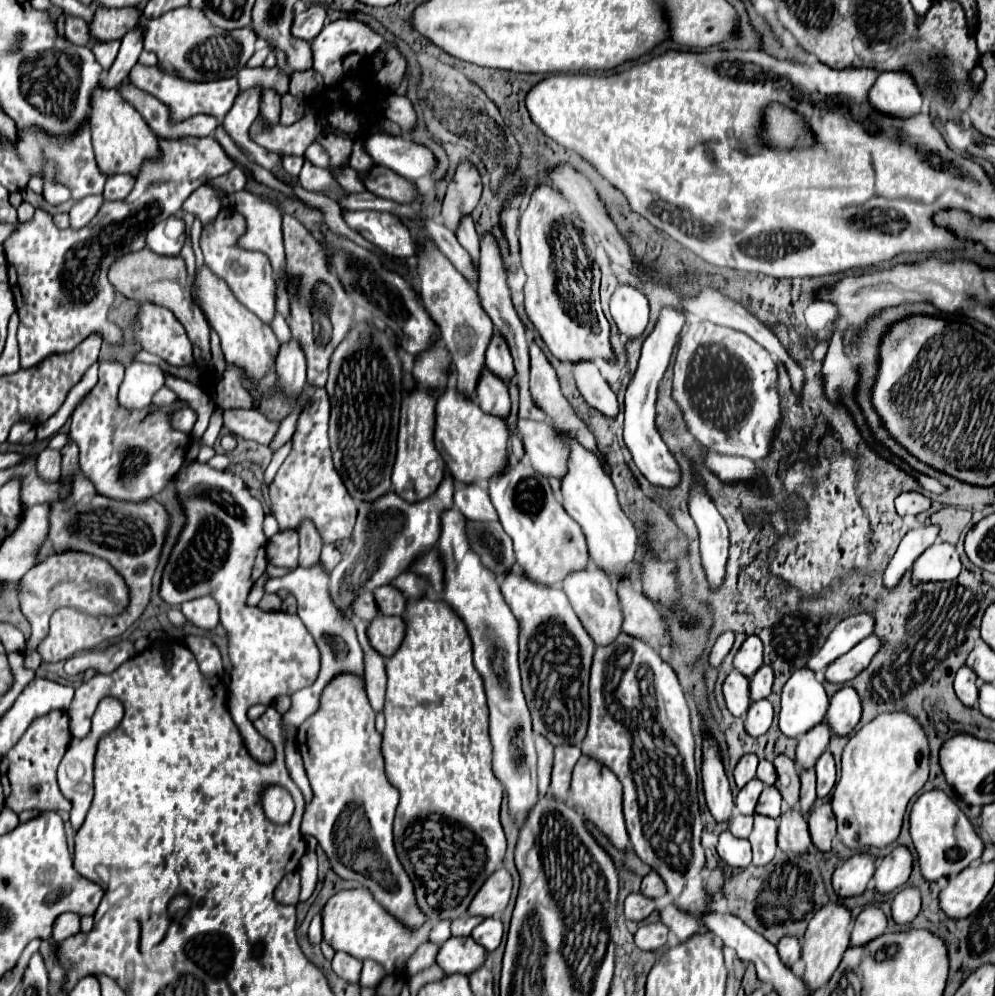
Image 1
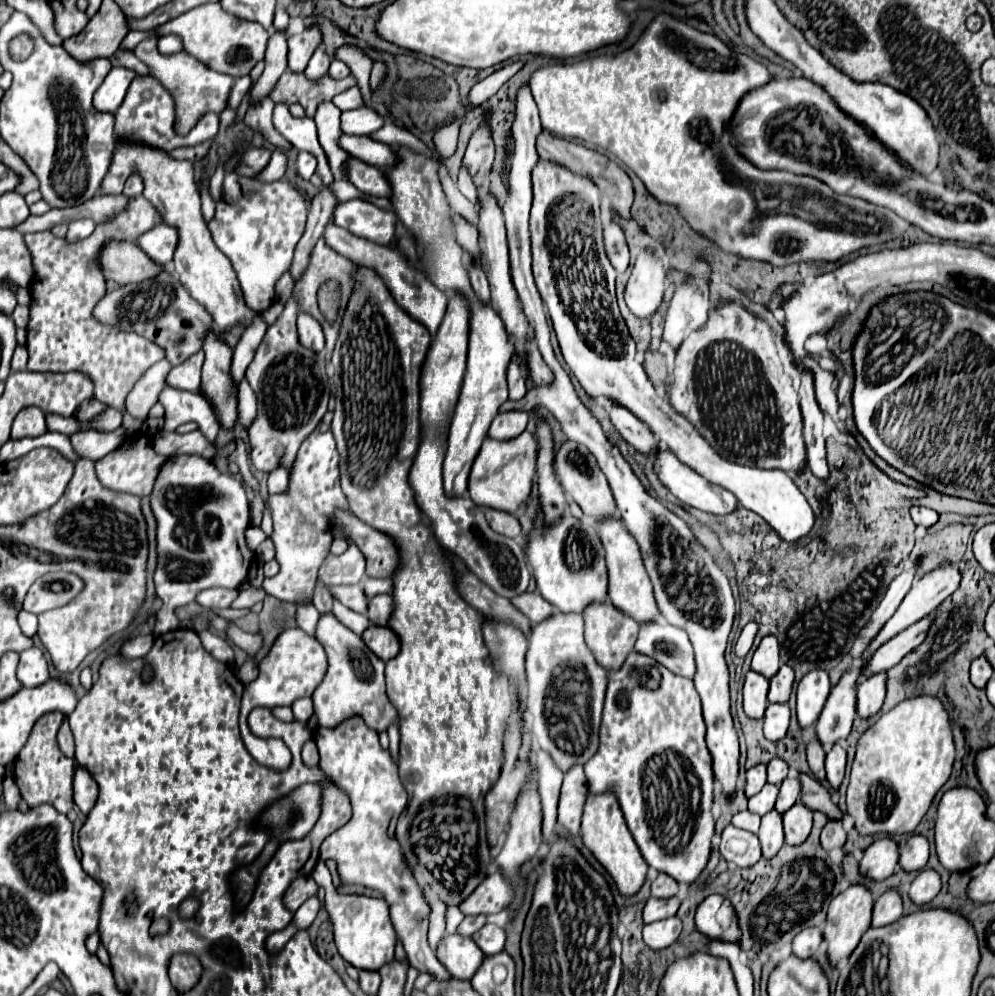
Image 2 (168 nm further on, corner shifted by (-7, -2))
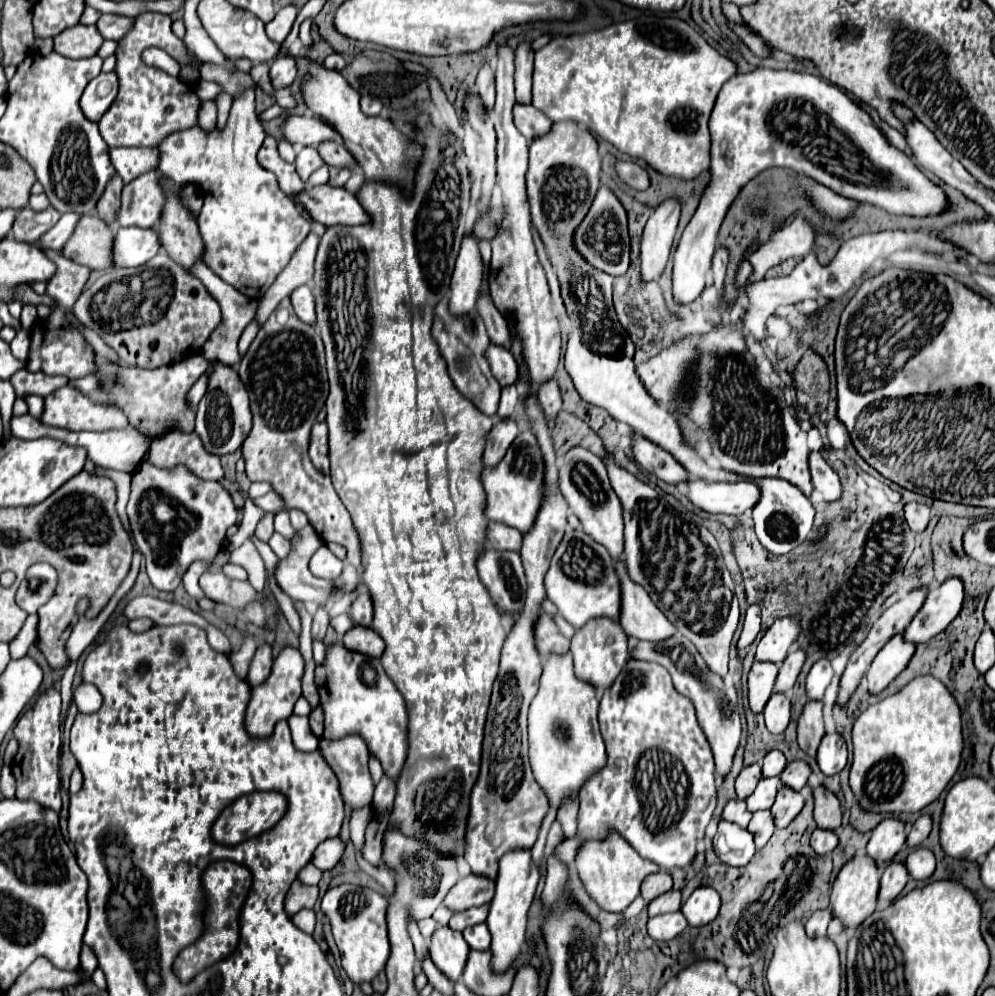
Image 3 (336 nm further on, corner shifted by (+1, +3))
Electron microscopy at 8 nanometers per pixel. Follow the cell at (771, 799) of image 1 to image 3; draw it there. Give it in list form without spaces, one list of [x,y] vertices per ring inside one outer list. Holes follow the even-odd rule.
[[[792,761],[792,763],[786,765],[780,779],[782,779],[784,785],[792,787],[794,791],[800,791],[800,789],[806,787],[810,773],[812,773],[812,769],[810,769],[810,765],[806,761]]]

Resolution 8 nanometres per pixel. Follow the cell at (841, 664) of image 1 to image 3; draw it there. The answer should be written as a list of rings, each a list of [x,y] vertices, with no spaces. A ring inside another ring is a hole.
[[[948,577],[936,589],[930,589],[922,609],[916,613],[904,635],[914,643],[924,643],[942,633],[958,615],[964,603],[964,583],[960,577]]]

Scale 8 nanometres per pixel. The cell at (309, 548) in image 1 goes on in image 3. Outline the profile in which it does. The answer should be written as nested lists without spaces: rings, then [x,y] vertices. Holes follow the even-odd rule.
[[[318,607],[318,611],[314,613],[314,623],[312,623],[312,639],[324,641],[326,629],[328,629],[328,613],[324,607]]]

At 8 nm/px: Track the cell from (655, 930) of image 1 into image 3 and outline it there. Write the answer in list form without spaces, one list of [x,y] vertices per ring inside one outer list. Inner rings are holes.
[[[680,911],[666,913],[666,915],[658,915],[658,917],[650,917],[648,935],[656,941],[670,941],[670,939],[678,937],[686,927],[688,927],[688,921]]]

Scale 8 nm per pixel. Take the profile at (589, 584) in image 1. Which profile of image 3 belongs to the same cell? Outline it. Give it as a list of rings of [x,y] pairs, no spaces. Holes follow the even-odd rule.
[[[594,619],[594,623],[576,631],[570,653],[574,659],[574,673],[580,681],[596,687],[598,691],[606,691],[612,687],[620,671],[628,661],[628,647],[626,647],[626,633],[618,623],[610,623],[610,619]]]

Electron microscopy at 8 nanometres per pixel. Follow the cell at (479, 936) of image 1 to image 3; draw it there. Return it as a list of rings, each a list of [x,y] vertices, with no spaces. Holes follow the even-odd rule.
[[[486,923],[468,927],[468,929],[464,931],[464,939],[466,939],[466,943],[470,945],[470,949],[478,949],[478,951],[490,949],[490,931],[488,931]]]

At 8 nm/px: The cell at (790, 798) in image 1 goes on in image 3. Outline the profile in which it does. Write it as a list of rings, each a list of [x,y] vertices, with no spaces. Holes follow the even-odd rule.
[[[816,787],[814,791],[814,799],[816,799],[816,807],[814,807],[814,819],[818,823],[820,829],[830,829],[836,831],[842,825],[842,807],[840,801],[834,793],[830,793],[824,787]]]

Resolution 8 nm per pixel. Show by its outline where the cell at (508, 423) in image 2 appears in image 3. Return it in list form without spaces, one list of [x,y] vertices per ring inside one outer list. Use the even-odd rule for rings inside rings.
[[[504,419],[498,421],[492,431],[488,433],[488,443],[484,449],[484,465],[486,467],[496,467],[502,457],[506,455],[510,443],[516,439],[518,435],[518,425],[512,419]]]

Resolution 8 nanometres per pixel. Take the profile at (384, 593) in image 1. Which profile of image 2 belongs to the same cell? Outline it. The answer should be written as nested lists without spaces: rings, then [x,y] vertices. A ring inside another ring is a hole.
[[[378,594],[370,600],[368,606],[368,618],[378,624],[378,626],[386,626],[390,616],[394,612],[394,598],[390,594]]]

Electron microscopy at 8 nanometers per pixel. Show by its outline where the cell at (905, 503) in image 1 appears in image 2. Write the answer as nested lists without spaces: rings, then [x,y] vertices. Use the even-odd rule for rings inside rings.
[[[912,506],[910,514],[912,514],[914,524],[920,524],[920,526],[932,526],[938,520],[938,512],[924,506]]]

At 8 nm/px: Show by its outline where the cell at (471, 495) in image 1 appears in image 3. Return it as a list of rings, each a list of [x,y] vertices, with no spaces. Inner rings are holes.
[[[490,523],[488,547],[494,551],[520,551],[522,535],[518,535],[518,531],[512,527],[502,527],[502,523]]]

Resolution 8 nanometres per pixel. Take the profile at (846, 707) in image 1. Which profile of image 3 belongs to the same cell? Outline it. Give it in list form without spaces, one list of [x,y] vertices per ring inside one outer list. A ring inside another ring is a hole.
[[[904,633],[894,635],[882,647],[882,651],[874,657],[874,661],[870,665],[870,671],[866,675],[868,691],[870,693],[884,691],[888,687],[888,683],[908,667],[914,653],[916,653],[916,643],[906,641]]]

